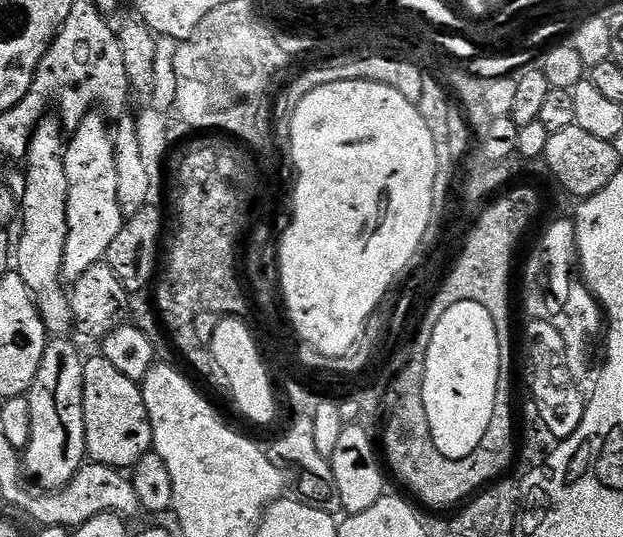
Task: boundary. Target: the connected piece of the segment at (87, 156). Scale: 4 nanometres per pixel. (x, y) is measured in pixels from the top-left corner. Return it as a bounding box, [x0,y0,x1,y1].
[62,112,125,280]

